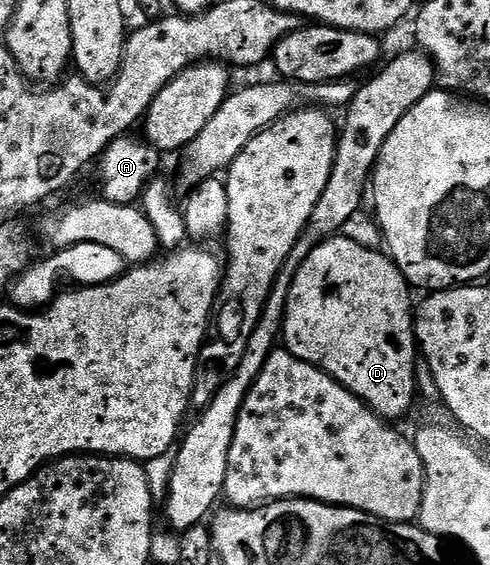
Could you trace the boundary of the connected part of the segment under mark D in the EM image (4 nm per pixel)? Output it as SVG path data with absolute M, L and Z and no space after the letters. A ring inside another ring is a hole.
M329 237L317 244L317 247L311 253L299 271L295 274L295 281L291 285L289 300L285 306L285 325L283 328L283 347L284 350L290 351L295 357L307 361L311 365L321 368L327 372L336 383L349 390L355 397L359 397L367 404L376 415L386 421L397 421L401 419L413 407L414 401L418 398L416 385L416 361L419 356L417 346L417 337L415 334L415 299L411 296L409 282L403 277L403 273L397 268L396 263L384 250L365 247L362 244L356 244L355 241L342 237Z

